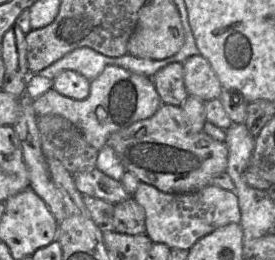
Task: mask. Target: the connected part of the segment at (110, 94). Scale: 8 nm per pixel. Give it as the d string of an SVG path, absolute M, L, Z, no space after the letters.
M114 65L105 67L90 81L89 95L83 100L63 96L52 88L32 101L38 117L54 114L66 118L83 133L86 141L97 151L106 145L111 134L153 116L161 104L152 78Z

